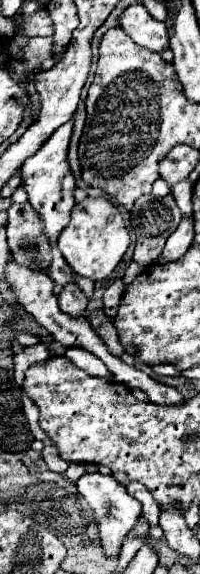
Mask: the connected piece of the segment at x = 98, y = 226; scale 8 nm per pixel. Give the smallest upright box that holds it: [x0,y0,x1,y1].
[57,197,131,281]

